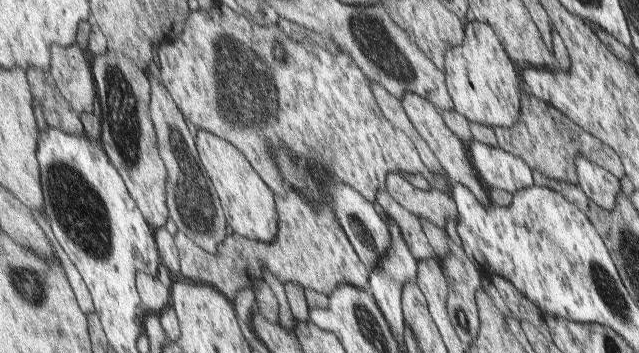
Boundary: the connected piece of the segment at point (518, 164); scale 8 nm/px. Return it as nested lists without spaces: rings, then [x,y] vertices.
[[[476,139],[468,145],[468,151],[480,179],[488,189],[514,195],[531,186],[531,167],[523,159]]]

